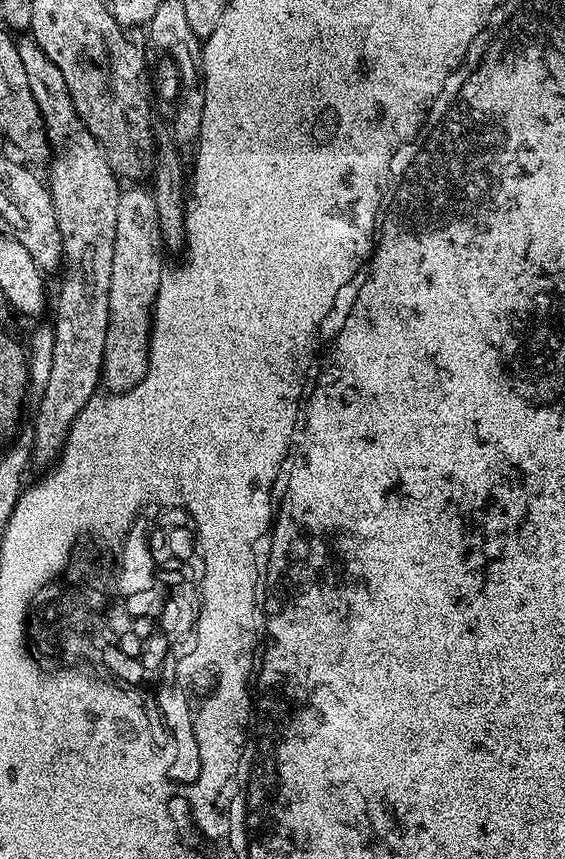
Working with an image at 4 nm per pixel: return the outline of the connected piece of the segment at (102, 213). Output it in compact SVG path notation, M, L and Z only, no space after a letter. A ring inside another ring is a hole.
M31 38L22 39L17 43L16 49L18 50L18 58L22 58L22 67L26 70L26 82L30 82L30 90L34 94L34 102L38 102L38 110L40 117L44 123L44 133L48 136L48 146L50 149L50 163L47 165L48 176L46 175L46 183L48 185L48 193L52 195L52 202L54 204L54 214L58 222L58 234L62 238L62 254L64 255L62 261L62 273L64 277L60 280L60 293L56 296L56 320L54 319L54 362L50 362L50 382L46 382L43 392L38 397L40 405L36 408L36 428L34 427L34 435L32 437L32 450L34 453L34 460L40 464L51 465L53 461L59 457L60 452L64 449L64 439L68 436L70 426L74 422L74 418L86 406L86 402L93 395L97 393L98 385L102 380L102 369L104 367L104 351L106 350L106 330L110 322L110 269L114 262L114 233L116 224L118 222L118 198L120 197L120 189L122 187L121 181L116 181L118 178L117 173L114 171L112 164L108 158L108 153L105 152L104 147L100 145L94 134L87 129L83 124L82 118L75 109L74 102L71 100L70 90L67 89L66 81L62 76L61 70L43 53L43 50L36 45L35 41Z

